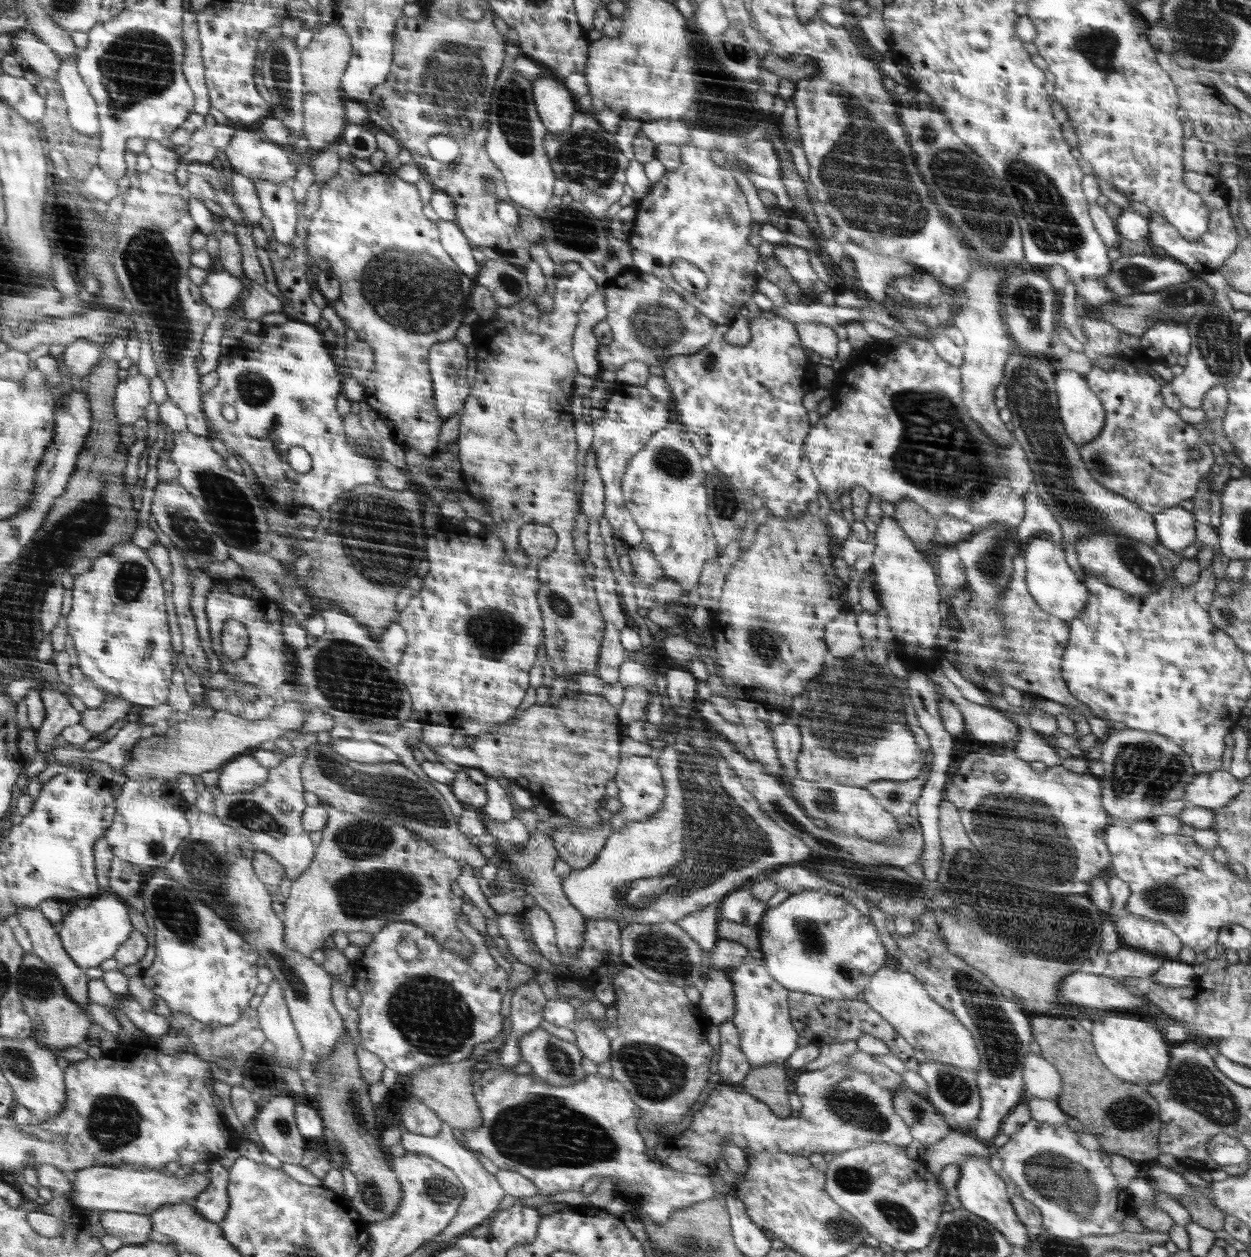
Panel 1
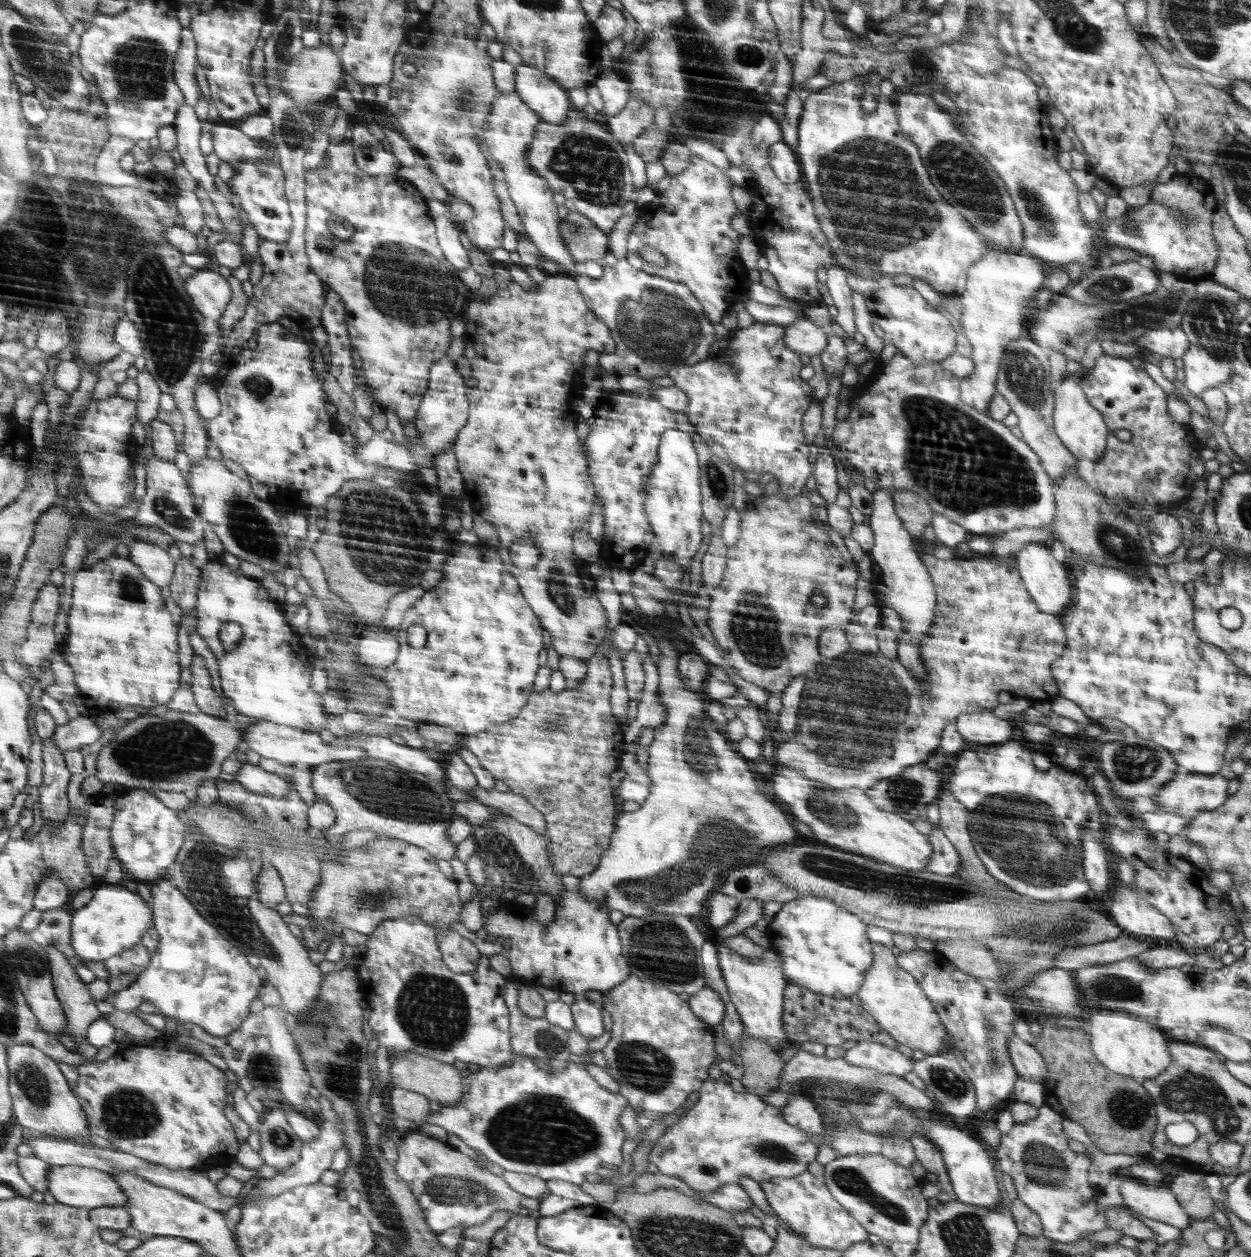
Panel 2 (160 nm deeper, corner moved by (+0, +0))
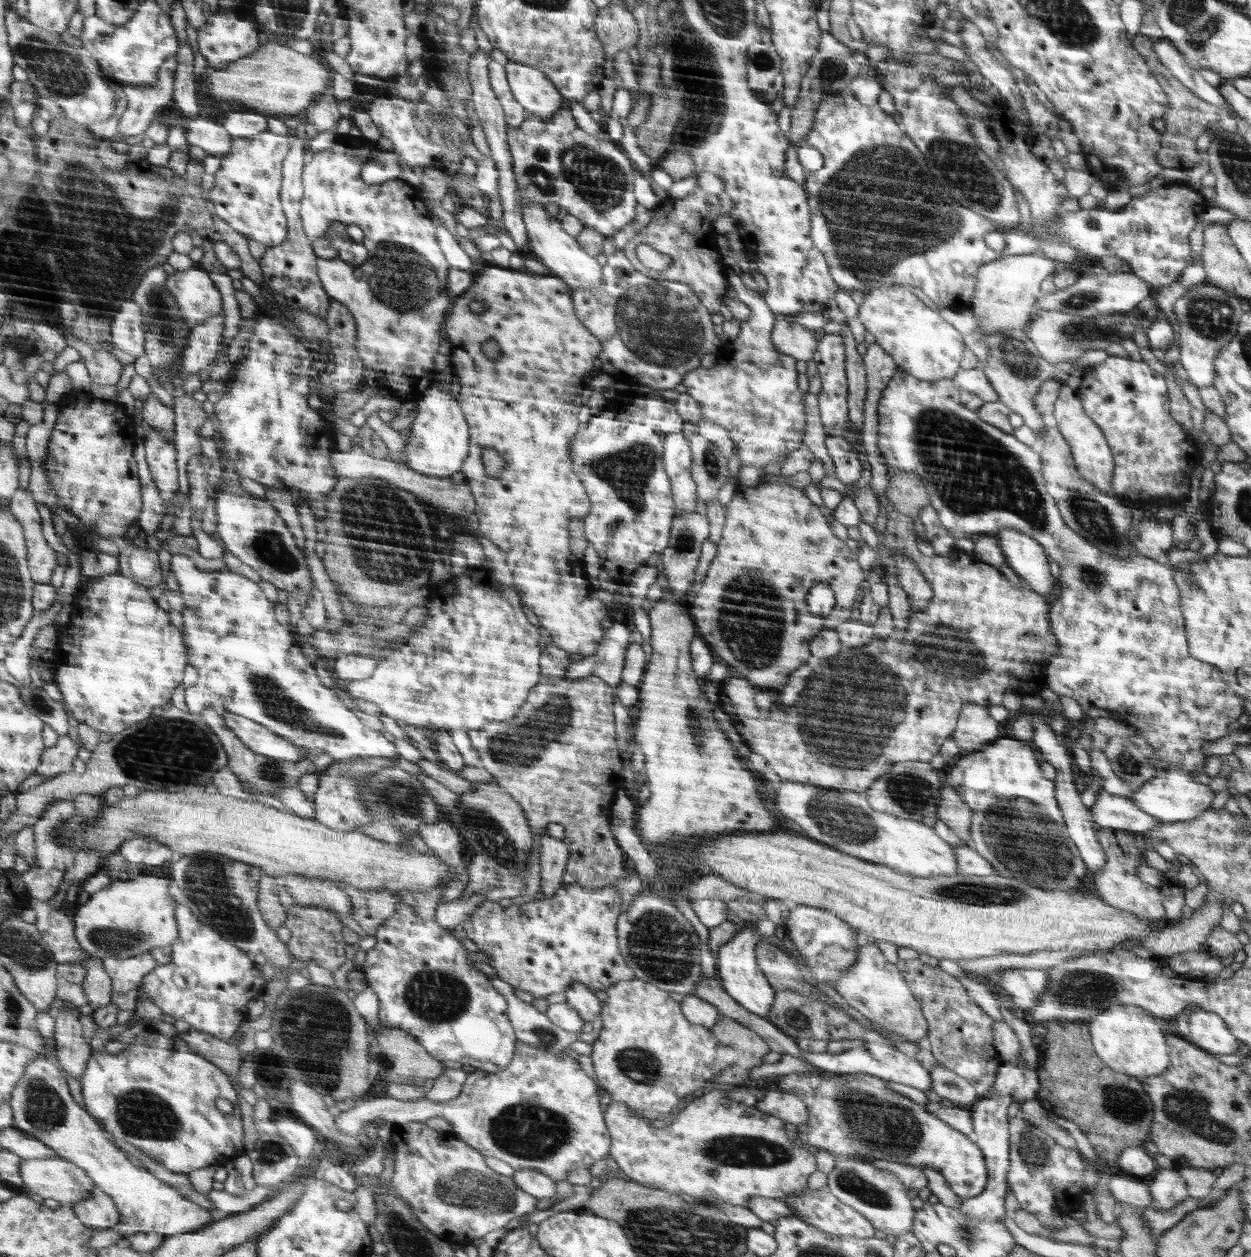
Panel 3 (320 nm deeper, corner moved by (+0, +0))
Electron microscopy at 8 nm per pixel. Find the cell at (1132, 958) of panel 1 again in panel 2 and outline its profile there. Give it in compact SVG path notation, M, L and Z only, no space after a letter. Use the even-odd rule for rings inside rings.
M1177 944L1154 946L1150 950L1132 957L1148 968L1180 968L1183 964L1194 966L1196 957L1193 951L1186 951Z

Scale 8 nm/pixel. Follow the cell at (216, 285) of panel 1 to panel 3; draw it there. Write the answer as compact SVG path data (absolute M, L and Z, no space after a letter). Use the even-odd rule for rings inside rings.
M202 266L170 274L166 289L177 302L188 327L194 328L222 312L220 292Z

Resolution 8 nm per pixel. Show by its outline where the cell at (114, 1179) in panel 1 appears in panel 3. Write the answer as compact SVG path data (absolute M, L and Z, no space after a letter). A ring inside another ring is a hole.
M60 1157L23 1159L19 1164L19 1175L20 1190L29 1194L38 1194L44 1199L52 1198L61 1204L80 1202L96 1187L93 1179L86 1174L85 1170L82 1170L82 1167Z

